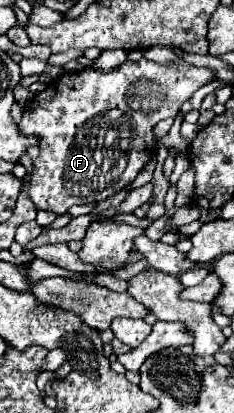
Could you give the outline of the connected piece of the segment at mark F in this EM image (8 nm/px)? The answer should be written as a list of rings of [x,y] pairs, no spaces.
[[[142,57],[140,61],[122,63],[112,73],[82,69],[78,73],[64,73],[48,83],[42,93],[28,101],[18,125],[22,135],[36,137],[40,145],[40,155],[34,161],[28,191],[36,209],[64,215],[72,205],[94,205],[130,185],[154,155],[154,125],[160,119],[178,115],[182,103],[190,99],[198,87],[210,83],[212,79],[214,73],[210,69],[200,69],[186,61],[178,61],[176,65],[160,65]]]

